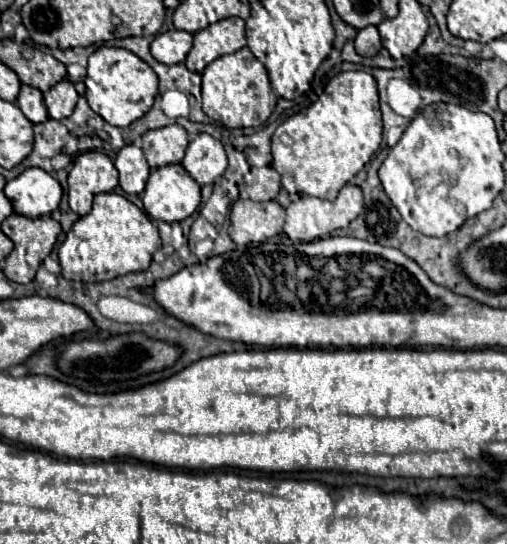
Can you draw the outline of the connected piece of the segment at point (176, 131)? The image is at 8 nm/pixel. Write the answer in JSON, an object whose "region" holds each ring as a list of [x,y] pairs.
{"region":[[[169,124],[157,130],[149,130],[141,138],[143,154],[151,166],[151,170],[179,164],[189,146],[189,134],[179,124]]]}

